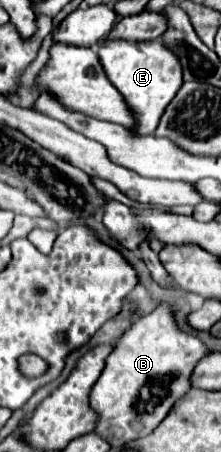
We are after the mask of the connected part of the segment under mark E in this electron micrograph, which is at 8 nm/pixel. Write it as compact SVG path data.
M100 39L98 57L108 73L108 79L124 93L124 99L136 113L140 113L140 133L152 135L164 109L182 87L182 65L162 41L124 41L124 39Z

